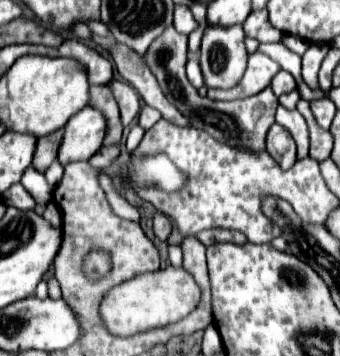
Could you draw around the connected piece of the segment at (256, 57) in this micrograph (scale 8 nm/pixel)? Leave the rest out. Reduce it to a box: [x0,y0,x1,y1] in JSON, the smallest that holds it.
[208,52,280,100]

